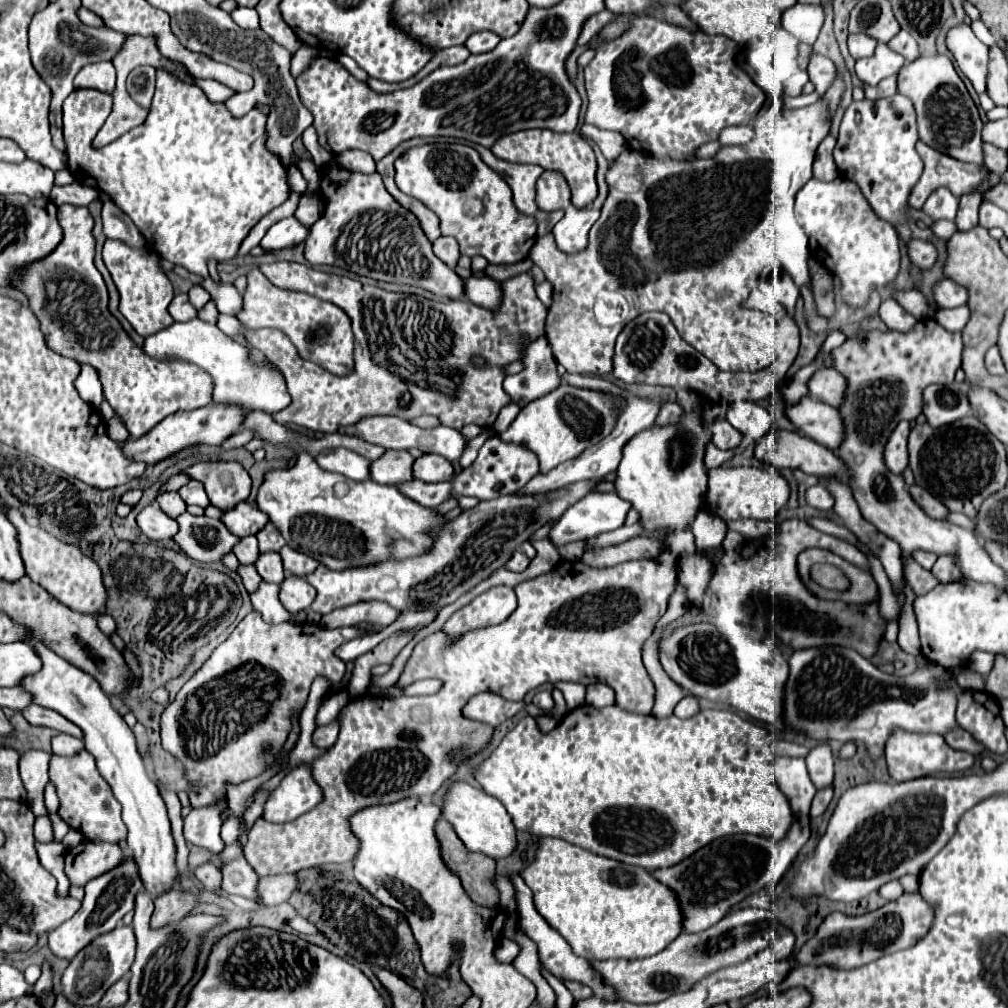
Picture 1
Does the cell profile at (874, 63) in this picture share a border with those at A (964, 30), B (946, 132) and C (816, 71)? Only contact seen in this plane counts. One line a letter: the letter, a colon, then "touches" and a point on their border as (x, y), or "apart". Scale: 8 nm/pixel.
A: apart
B: touches (901, 68)
C: apart

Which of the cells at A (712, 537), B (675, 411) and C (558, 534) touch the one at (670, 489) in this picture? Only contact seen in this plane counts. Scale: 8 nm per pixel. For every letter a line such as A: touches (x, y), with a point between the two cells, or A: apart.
A: touches (695, 517)
B: touches (670, 424)
C: touches (623, 498)

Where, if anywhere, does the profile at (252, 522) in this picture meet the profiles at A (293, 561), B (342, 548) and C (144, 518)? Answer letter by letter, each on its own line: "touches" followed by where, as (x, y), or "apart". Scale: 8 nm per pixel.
A: apart
B: touches (262, 511)
C: apart

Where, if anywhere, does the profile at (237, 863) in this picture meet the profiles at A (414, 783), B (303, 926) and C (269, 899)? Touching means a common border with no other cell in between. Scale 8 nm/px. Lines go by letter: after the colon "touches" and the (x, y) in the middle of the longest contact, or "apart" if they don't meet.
A: touches (250, 865)
B: apart
C: touches (256, 889)

